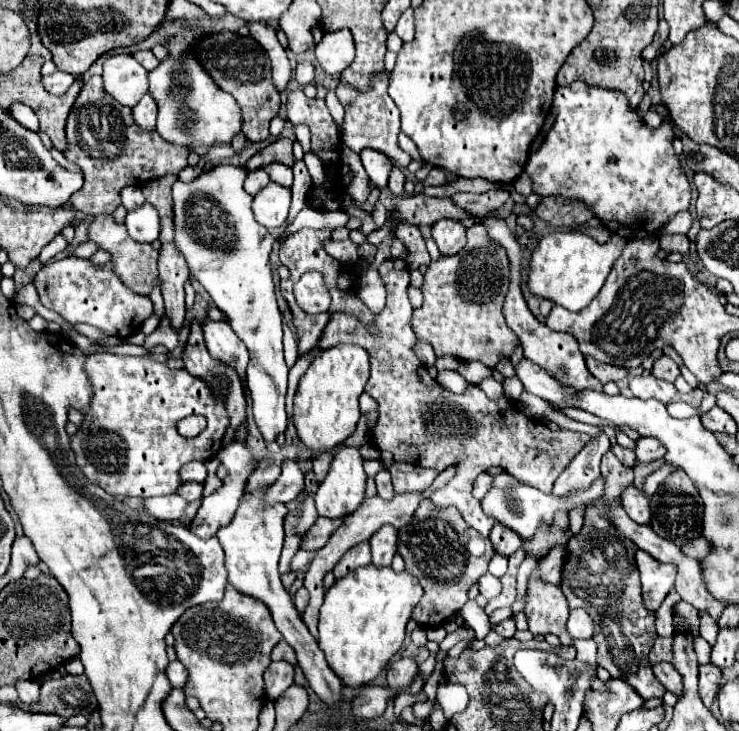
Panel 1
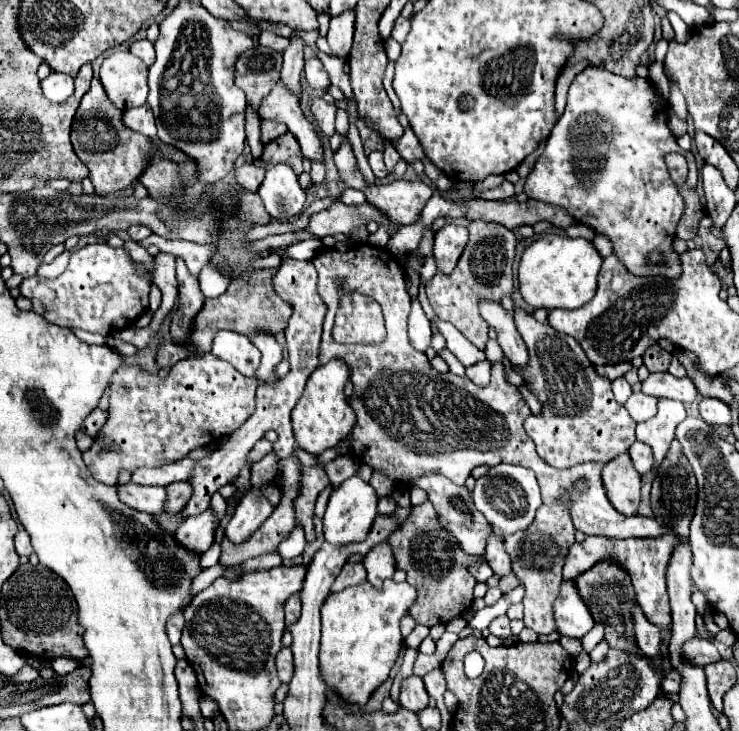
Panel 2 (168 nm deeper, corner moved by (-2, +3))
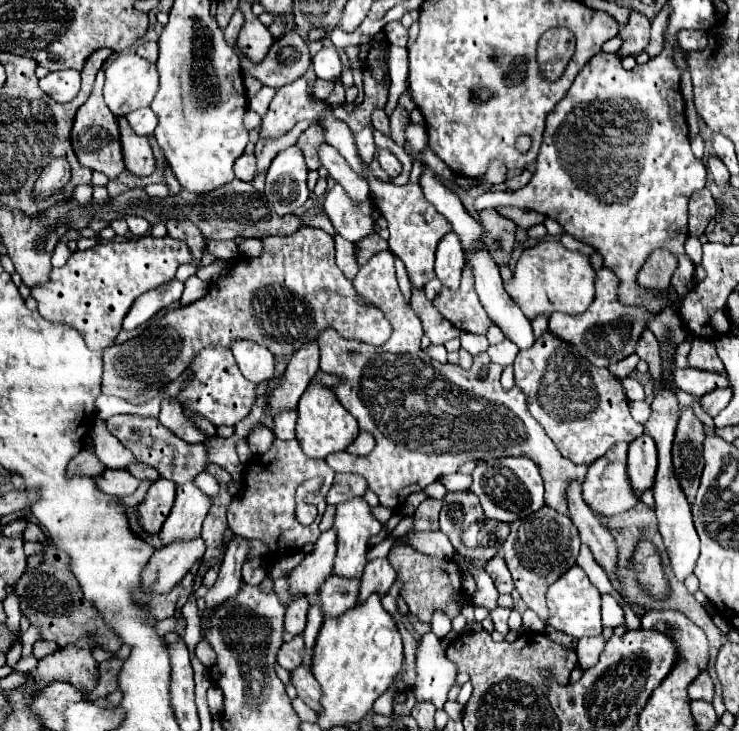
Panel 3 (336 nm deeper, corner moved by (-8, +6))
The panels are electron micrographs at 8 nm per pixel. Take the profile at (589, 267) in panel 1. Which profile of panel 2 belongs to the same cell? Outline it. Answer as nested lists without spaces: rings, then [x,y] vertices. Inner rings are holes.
[[[546,233],[536,239],[522,255],[518,269],[520,293],[532,307],[578,309],[594,297],[602,261],[604,259],[588,239],[572,239],[568,235]]]

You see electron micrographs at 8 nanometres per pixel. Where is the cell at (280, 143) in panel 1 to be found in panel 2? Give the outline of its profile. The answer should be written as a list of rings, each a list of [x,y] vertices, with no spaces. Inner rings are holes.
[[[284,133],[278,139],[266,143],[262,159],[276,165],[276,163],[286,163],[294,169],[296,175],[302,173],[302,153],[296,137],[292,133]]]

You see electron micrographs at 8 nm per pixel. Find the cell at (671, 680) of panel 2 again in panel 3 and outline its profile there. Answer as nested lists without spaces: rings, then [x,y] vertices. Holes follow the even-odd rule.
[[[702,672],[702,674],[692,682],[692,686],[688,688],[688,692],[690,692],[690,698],[692,698],[692,700],[712,702],[712,698],[714,698],[714,680],[708,676],[708,672]]]

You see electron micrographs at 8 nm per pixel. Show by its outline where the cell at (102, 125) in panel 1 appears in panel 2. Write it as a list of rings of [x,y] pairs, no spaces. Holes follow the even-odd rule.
[[[92,79],[90,91],[80,101],[72,123],[72,145],[80,161],[90,169],[90,181],[96,195],[108,195],[130,187],[144,169],[148,169],[152,157],[164,157],[148,137],[132,133],[132,129],[122,123],[122,111],[108,101],[100,79]]]

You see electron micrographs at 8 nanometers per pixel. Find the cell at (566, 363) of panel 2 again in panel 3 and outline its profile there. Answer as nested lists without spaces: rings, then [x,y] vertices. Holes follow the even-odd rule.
[[[546,332],[540,340],[536,340],[530,350],[518,352],[514,362],[514,378],[516,386],[522,388],[522,392],[528,396],[530,414],[546,430],[546,434],[558,446],[560,454],[578,466],[592,464],[594,460],[604,456],[606,450],[616,442],[632,442],[644,432],[642,424],[634,422],[634,418],[630,416],[622,382],[614,374],[610,374],[608,368],[594,368],[586,358],[578,354],[574,346],[558,340],[550,332]]]

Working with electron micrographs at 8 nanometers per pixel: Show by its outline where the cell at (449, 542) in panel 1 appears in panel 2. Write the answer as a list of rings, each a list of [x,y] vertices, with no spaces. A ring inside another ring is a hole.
[[[430,501],[412,507],[412,513],[404,521],[404,525],[400,525],[400,529],[392,533],[392,537],[388,537],[388,543],[394,547],[396,567],[404,569],[408,573],[408,583],[418,589],[418,599],[410,609],[410,615],[416,623],[426,627],[432,627],[436,623],[448,623],[454,617],[464,615],[466,609],[470,609],[466,605],[472,605],[472,591],[478,583],[472,577],[470,567],[486,563],[484,555],[472,557],[464,553],[460,545],[456,545],[456,539],[440,525]],[[426,581],[432,581],[434,587],[426,585]]]

